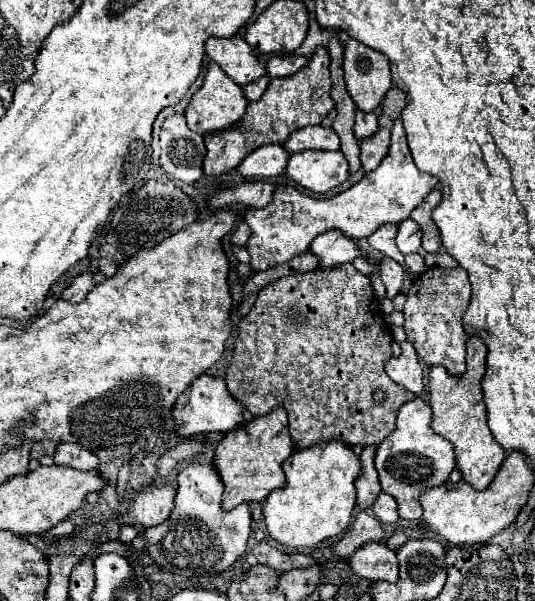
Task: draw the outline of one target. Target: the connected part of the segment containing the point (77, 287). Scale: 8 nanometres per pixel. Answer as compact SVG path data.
M91 273L79 275L79 277L73 279L73 283L61 293L61 299L69 301L69 303L79 303L91 289L93 289L93 277L91 277Z

